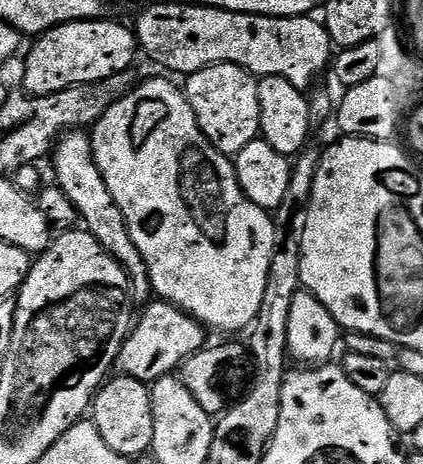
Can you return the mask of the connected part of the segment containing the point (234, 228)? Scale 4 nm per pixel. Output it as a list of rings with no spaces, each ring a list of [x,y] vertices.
[[[167,77],[152,78],[149,82],[137,85],[122,100],[118,100],[103,116],[91,127],[90,137],[93,147],[112,146],[112,155],[108,162],[112,165],[112,174],[107,175],[110,196],[114,196],[114,204],[122,212],[126,220],[126,228],[130,232],[130,240],[142,252],[144,263],[148,265],[148,280],[152,283],[152,289],[157,299],[171,302],[184,313],[195,318],[197,322],[209,331],[225,330],[232,334],[235,330],[247,331],[252,323],[256,321],[258,312],[262,308],[262,295],[266,293],[266,276],[270,272],[270,260],[276,251],[276,223],[269,211],[258,208],[242,192],[240,182],[236,178],[236,168],[233,159],[226,154],[219,154],[215,148],[208,143],[206,136],[200,130],[198,120],[190,108],[188,98],[179,85],[175,86]]]

